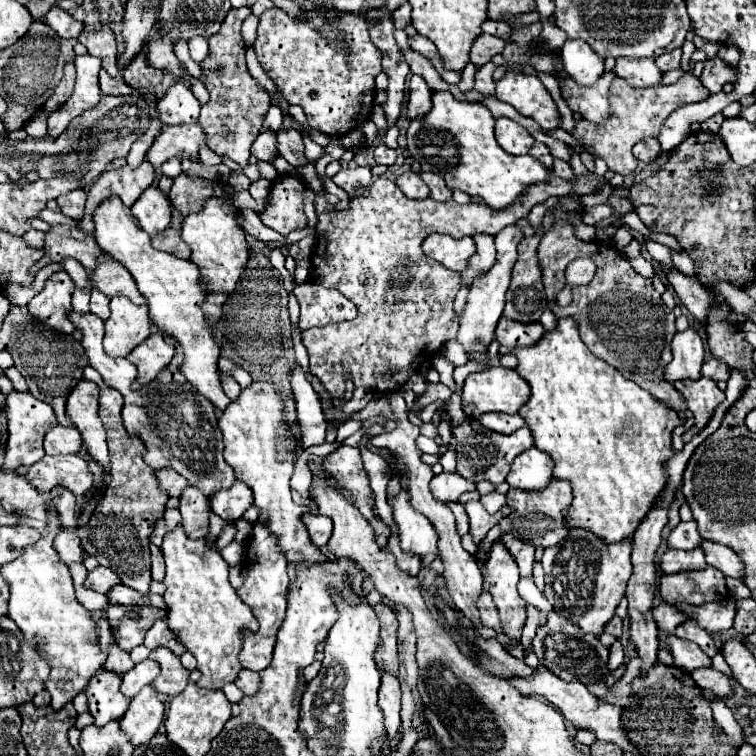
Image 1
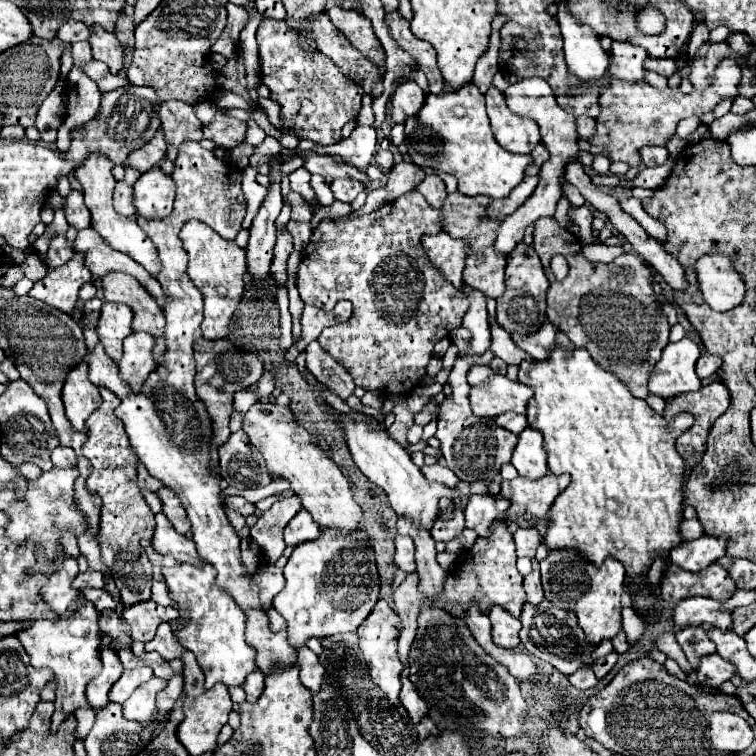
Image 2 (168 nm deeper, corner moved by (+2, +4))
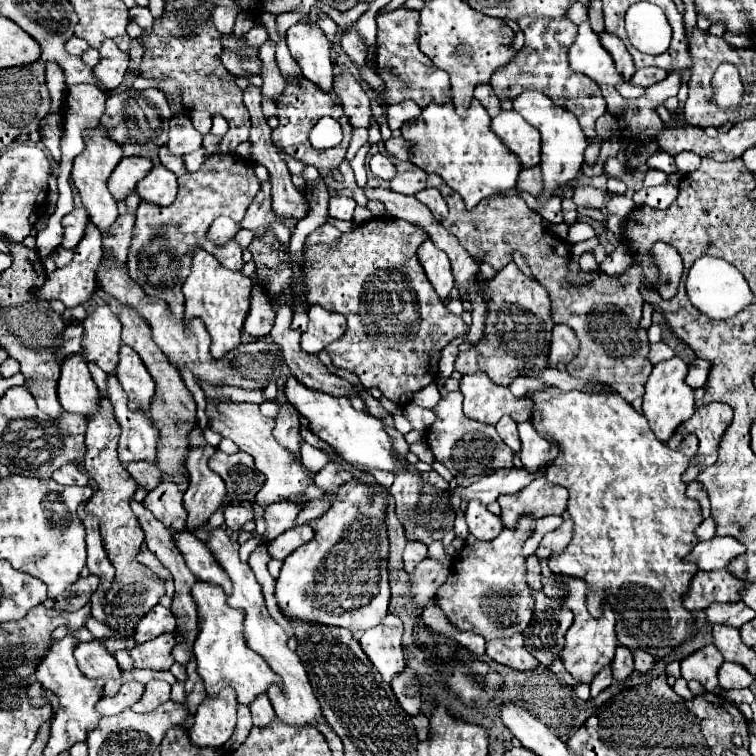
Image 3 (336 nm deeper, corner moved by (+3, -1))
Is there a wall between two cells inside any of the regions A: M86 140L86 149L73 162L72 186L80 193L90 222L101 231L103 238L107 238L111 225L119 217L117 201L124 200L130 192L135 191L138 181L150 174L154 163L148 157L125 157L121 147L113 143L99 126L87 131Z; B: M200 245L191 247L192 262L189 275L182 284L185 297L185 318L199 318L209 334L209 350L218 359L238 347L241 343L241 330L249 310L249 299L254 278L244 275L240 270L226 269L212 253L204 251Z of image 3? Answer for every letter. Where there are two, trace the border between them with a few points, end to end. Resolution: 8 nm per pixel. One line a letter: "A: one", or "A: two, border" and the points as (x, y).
A: two, border (124, 156), (117, 163), (107, 181), (107, 188), (116, 202)
B: one

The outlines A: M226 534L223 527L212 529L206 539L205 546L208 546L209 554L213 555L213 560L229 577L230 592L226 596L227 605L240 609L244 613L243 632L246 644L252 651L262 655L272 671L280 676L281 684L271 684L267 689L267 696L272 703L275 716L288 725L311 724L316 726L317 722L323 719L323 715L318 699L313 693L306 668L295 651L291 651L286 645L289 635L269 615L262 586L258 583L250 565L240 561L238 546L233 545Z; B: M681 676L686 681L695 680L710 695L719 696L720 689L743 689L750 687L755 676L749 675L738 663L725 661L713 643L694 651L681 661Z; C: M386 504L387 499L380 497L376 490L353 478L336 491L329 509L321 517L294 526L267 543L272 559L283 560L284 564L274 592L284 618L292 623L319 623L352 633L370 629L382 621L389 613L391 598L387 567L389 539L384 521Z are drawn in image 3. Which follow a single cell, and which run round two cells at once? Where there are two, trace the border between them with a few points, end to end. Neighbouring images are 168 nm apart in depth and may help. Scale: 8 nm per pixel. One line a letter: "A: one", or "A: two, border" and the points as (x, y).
A: one
B: two, border (724, 660), (716, 672), (716, 681), (720, 688)
C: two, border (307, 522), (313, 531), (313, 536), (293, 550), (283, 560)

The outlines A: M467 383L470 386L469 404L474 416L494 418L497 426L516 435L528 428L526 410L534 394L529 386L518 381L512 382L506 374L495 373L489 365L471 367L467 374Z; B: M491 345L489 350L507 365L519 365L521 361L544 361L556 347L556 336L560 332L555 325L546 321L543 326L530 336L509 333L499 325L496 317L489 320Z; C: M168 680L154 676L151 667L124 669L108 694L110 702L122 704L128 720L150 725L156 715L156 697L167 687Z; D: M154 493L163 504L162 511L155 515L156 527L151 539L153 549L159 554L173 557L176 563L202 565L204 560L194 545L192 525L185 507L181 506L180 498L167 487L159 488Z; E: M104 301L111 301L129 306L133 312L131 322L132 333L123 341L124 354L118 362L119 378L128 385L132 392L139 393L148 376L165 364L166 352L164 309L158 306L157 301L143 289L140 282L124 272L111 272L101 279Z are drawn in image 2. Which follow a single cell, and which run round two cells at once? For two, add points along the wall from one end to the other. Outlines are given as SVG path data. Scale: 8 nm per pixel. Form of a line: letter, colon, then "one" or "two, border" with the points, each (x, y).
A: two, border (525, 415), (509, 410), (494, 418)
B: two, border (511, 333), (512, 339), (534, 360)
C: two, border (153, 676), (141, 683), (122, 704)
D: two, border (162, 511), (168, 521), (179, 532), (190, 536)
E: two, border (132, 333), (144, 331), (152, 336), (155, 341), (152, 358), (158, 365)

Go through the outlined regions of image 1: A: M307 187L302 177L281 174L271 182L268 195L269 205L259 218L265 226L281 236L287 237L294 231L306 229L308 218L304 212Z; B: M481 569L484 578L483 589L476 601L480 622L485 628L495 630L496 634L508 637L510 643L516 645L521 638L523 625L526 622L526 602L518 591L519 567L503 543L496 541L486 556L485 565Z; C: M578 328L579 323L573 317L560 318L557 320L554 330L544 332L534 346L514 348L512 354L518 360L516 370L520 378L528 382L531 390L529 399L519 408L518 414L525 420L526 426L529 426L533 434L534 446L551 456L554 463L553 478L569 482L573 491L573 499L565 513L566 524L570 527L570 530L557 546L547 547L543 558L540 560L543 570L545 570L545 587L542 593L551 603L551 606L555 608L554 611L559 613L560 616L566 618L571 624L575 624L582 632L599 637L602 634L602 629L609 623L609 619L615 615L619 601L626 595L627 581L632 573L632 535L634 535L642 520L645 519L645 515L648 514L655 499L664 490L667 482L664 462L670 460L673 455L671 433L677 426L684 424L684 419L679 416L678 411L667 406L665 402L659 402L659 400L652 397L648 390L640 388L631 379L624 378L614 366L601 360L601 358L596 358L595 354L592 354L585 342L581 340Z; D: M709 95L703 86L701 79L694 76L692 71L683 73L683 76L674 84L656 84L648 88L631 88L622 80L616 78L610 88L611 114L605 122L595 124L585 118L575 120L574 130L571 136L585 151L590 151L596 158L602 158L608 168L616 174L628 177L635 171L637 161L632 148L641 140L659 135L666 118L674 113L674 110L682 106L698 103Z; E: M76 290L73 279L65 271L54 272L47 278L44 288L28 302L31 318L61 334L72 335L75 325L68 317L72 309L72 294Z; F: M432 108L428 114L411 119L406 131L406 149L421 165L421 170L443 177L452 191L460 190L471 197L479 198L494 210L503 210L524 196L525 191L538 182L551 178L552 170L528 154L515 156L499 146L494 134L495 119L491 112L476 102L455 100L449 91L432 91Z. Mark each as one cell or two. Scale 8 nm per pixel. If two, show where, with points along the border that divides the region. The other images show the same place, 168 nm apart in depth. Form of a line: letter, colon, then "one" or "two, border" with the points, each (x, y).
A: one
B: two, border (483, 589), (490, 595), (497, 609), (501, 634)
C: two, border (570, 529), (574, 527), (589, 529), (608, 543), (621, 541), (628, 536), (631, 537)
D: one
E: one
F: one

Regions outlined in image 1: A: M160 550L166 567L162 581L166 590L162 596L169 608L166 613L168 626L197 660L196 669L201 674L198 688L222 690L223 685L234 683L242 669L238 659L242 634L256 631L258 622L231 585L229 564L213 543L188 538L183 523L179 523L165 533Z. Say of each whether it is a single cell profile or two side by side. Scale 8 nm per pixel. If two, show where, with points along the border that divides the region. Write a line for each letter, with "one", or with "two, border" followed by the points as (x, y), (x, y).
A: one

